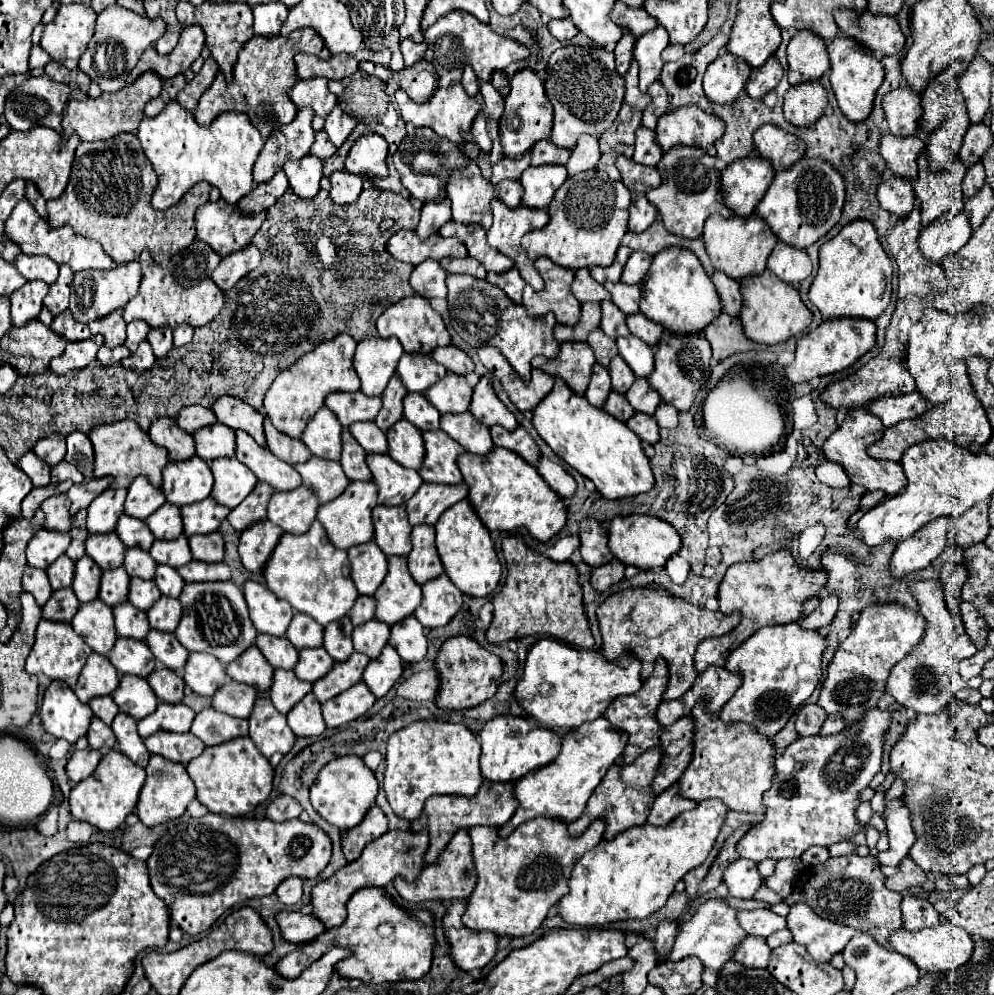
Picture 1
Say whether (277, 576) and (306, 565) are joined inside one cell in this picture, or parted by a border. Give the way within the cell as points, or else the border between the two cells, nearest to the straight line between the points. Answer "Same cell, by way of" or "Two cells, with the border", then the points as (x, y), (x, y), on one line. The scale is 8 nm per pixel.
Same cell, by way of (291, 571)

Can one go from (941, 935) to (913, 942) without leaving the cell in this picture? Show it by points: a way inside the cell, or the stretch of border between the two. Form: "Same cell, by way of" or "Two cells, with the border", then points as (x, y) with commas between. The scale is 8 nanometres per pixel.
Same cell, by way of (927, 940)

